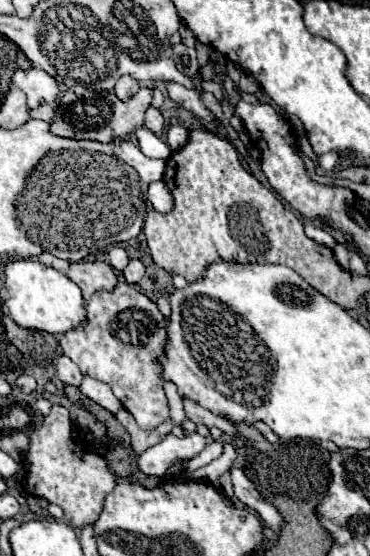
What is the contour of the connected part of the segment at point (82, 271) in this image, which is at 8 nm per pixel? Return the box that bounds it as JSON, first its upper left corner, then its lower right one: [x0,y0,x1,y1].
[66,260,118,300]

